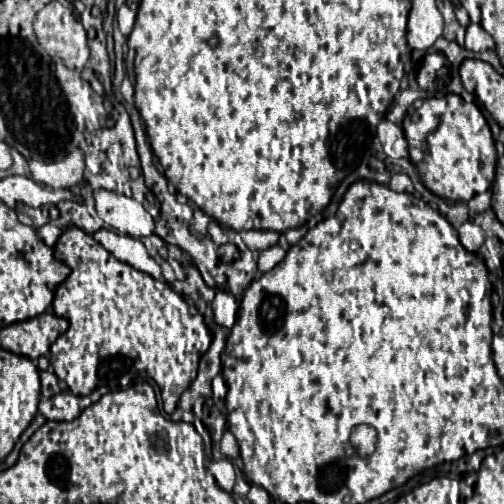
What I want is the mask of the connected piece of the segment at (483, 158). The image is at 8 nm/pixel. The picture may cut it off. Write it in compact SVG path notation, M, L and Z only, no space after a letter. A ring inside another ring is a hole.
M457 94L423 100L417 110L405 116L403 132L411 150L409 158L433 194L453 202L467 202L491 188L497 150L487 120L475 104L467 104Z

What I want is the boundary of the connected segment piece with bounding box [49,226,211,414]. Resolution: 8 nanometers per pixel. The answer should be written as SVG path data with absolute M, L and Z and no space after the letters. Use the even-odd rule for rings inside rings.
M69 226L61 234L53 248L53 256L71 268L71 274L57 286L53 298L55 314L69 320L69 330L61 334L49 350L49 362L57 378L63 380L77 396L87 396L97 386L107 386L109 390L129 388L131 380L135 378L131 352L137 352L138 356L134 361L136 371L144 372L157 382L157 386L161 388L164 411L171 414L177 408L177 400L183 390L187 390L189 384L195 380L199 358L211 344L211 332L203 324L203 318L197 308L177 294L169 284L157 282L149 274L113 258L99 242L93 240L93 236L85 234L77 226Z

